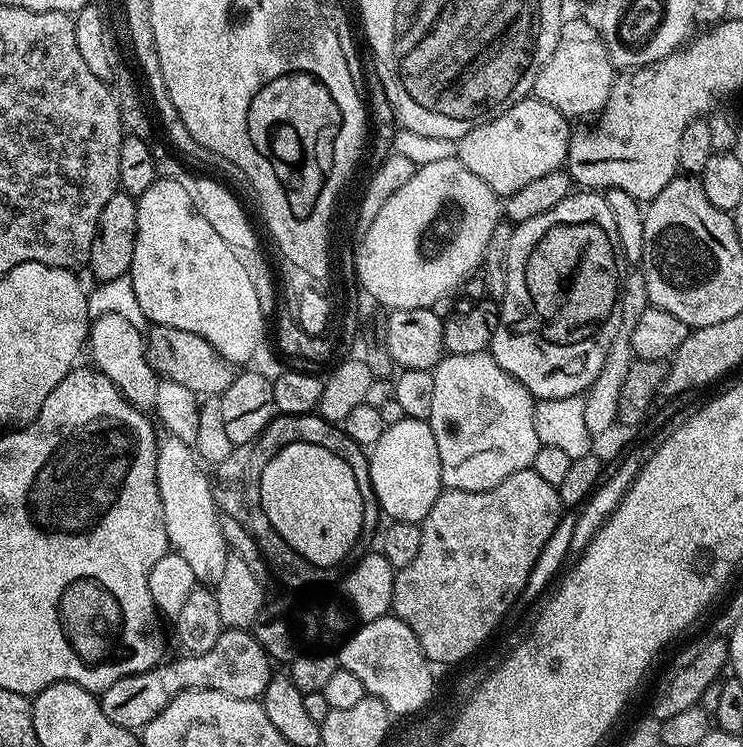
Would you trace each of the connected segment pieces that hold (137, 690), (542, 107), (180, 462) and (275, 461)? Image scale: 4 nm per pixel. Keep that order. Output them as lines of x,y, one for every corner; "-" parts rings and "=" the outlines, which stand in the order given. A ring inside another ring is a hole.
242,628
224,630
214,646
205,653
181,656
181,660
172,660
169,664
161,662
149,672
118,678
114,686
99,693
102,714
106,714
106,718
117,726
142,730
180,692
201,688
230,694
230,698
260,700
274,675
274,664
267,650
256,641
251,631
=
525,98
498,118
466,133
458,142
456,155
462,166
466,166
470,174
478,174
497,197
507,198
522,190
522,186
533,178
542,178
542,174
550,174
567,161
568,124
569,117
554,110
554,106
535,98
=
169,432
157,439
156,485
169,545
189,562
199,583
214,586
222,578
230,549
221,532
211,479
203,470
191,445
=
299,440
296,444
288,444
282,450
278,450
278,454
274,454
274,458
270,458
270,462
266,462
266,468
261,474
261,504
258,508
263,519
268,521
268,525
276,530
298,554
302,554
302,557
316,567
332,570
335,564
342,563
351,554
352,547
357,547
362,530
362,494
358,494
358,482
354,482
354,470
350,470
350,466
346,466
346,462
342,458
338,458
338,454
317,444

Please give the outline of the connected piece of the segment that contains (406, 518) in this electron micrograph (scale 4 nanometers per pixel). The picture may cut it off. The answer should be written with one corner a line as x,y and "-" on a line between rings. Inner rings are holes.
406,418
402,422
387,425
382,438
372,445
368,461
381,513
392,522
419,525
426,514
430,514
430,506
434,506
442,491
438,442
434,442
428,421

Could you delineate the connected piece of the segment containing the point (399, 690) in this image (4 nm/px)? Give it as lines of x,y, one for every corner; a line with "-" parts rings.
395,614
379,616
357,627
357,632
338,651
339,667
350,670
362,682
365,693
376,696
393,717
411,717
429,707
433,665
424,656
414,630

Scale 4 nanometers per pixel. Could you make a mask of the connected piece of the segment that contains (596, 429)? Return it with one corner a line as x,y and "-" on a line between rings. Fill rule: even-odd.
643,269
627,271
624,284
620,291
620,329
611,339
611,346
606,354
606,362
603,363
599,377
594,380
584,396
585,423
593,436
608,431
613,425
617,425
618,400
621,398
622,385
629,373
634,354
632,348
632,332
638,324
638,320
649,307
649,290
646,288
646,278

